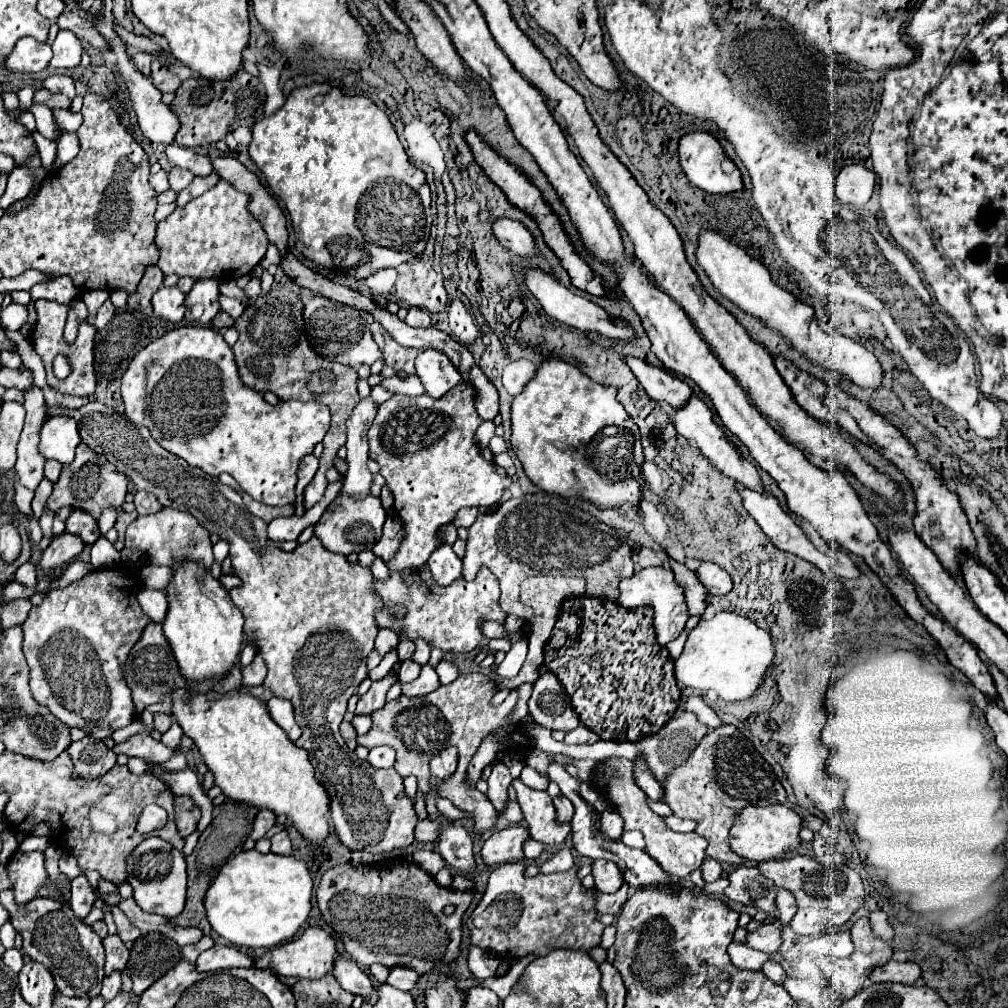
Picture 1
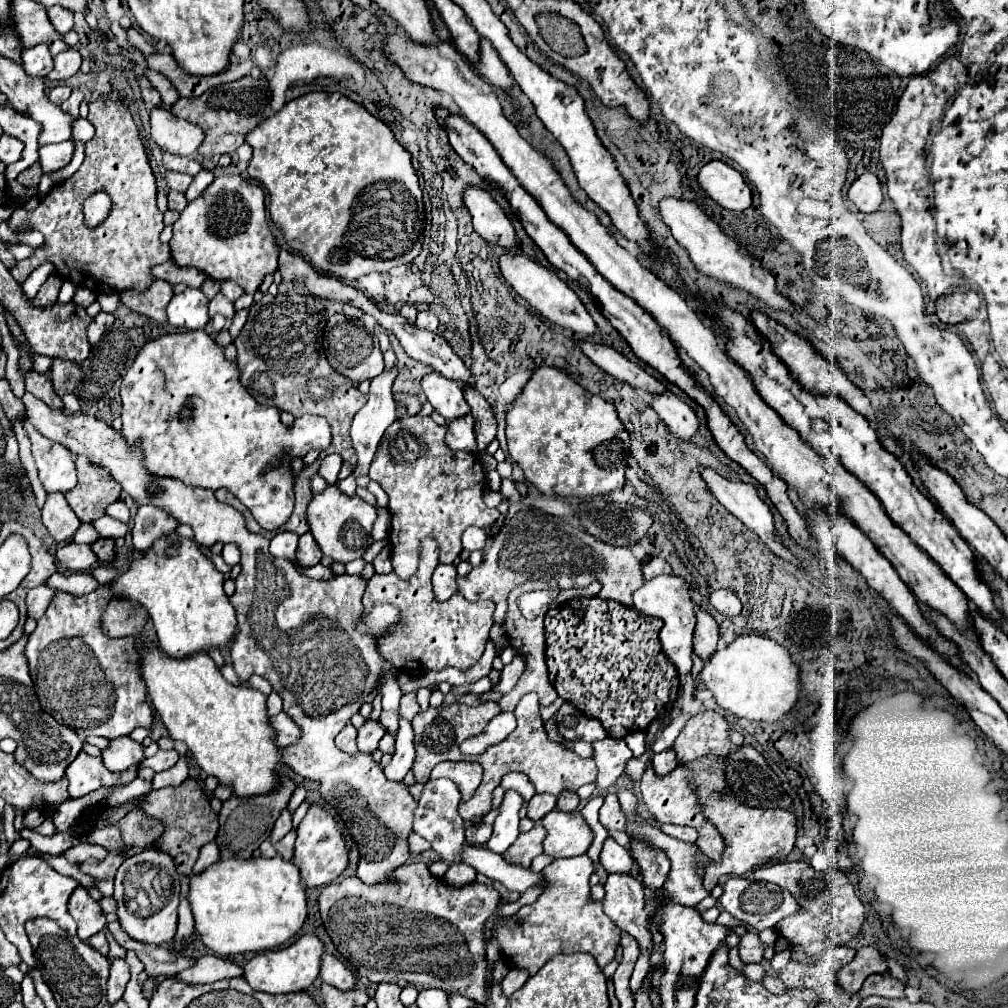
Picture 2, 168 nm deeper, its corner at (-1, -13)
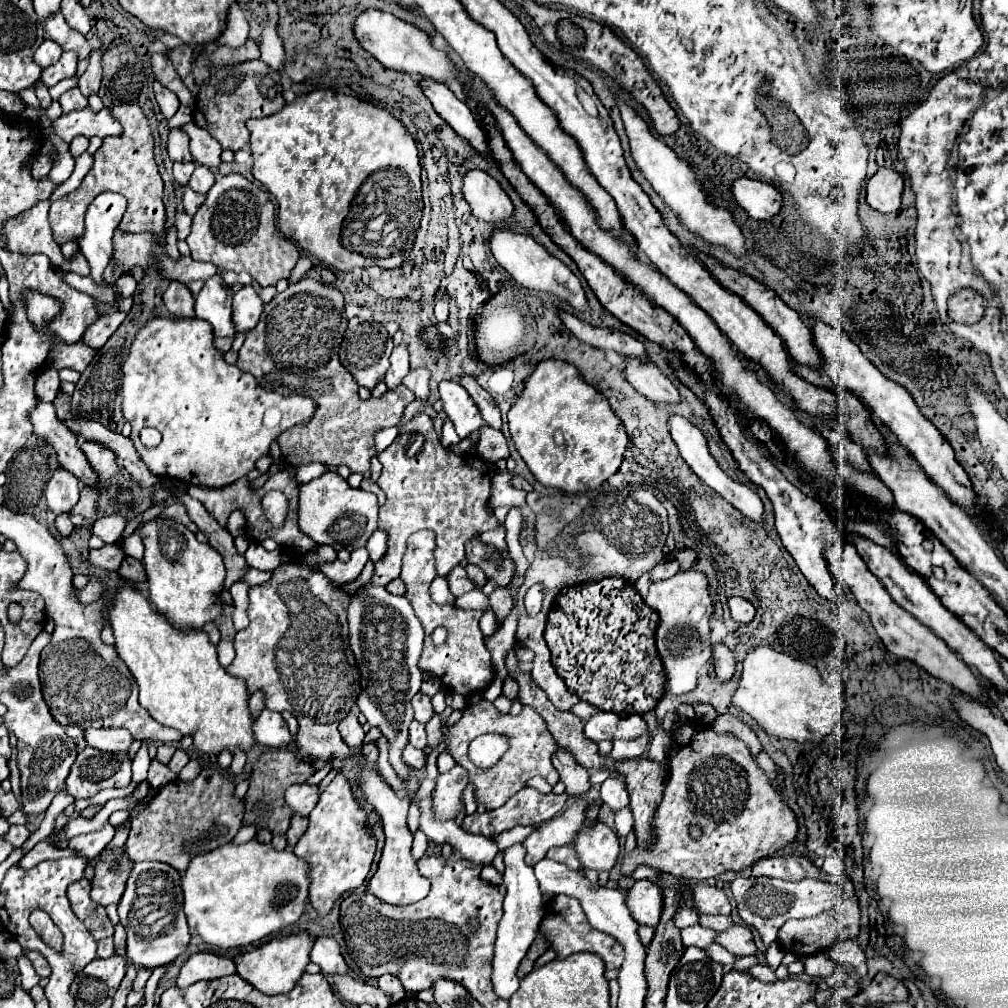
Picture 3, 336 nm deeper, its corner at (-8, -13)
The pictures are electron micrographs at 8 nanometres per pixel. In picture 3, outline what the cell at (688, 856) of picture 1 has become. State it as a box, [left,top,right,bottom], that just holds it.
[693,884,731,914]

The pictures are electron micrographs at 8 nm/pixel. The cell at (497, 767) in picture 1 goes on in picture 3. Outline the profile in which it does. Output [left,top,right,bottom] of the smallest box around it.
[493,844,545,1000]

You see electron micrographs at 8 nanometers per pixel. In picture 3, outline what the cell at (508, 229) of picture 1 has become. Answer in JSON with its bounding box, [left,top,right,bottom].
[463,170,513,226]

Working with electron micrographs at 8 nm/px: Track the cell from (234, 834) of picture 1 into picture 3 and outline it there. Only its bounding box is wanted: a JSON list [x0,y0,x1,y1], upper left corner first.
[243,750,315,836]

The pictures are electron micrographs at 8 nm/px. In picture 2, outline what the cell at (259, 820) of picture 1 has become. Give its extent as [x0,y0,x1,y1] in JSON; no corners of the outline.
[270,808,292,844]

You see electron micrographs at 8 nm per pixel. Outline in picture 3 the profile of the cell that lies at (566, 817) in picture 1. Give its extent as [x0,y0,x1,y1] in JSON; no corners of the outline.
[553,748,591,798]

